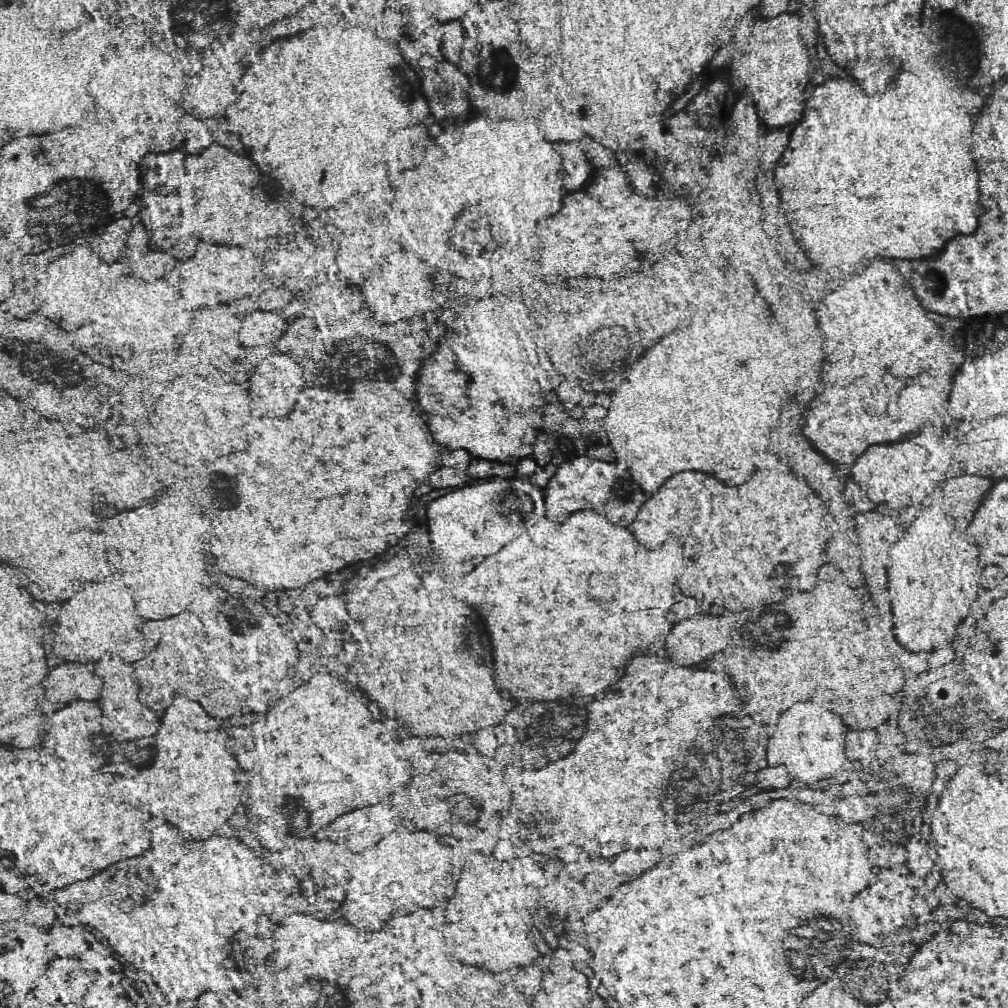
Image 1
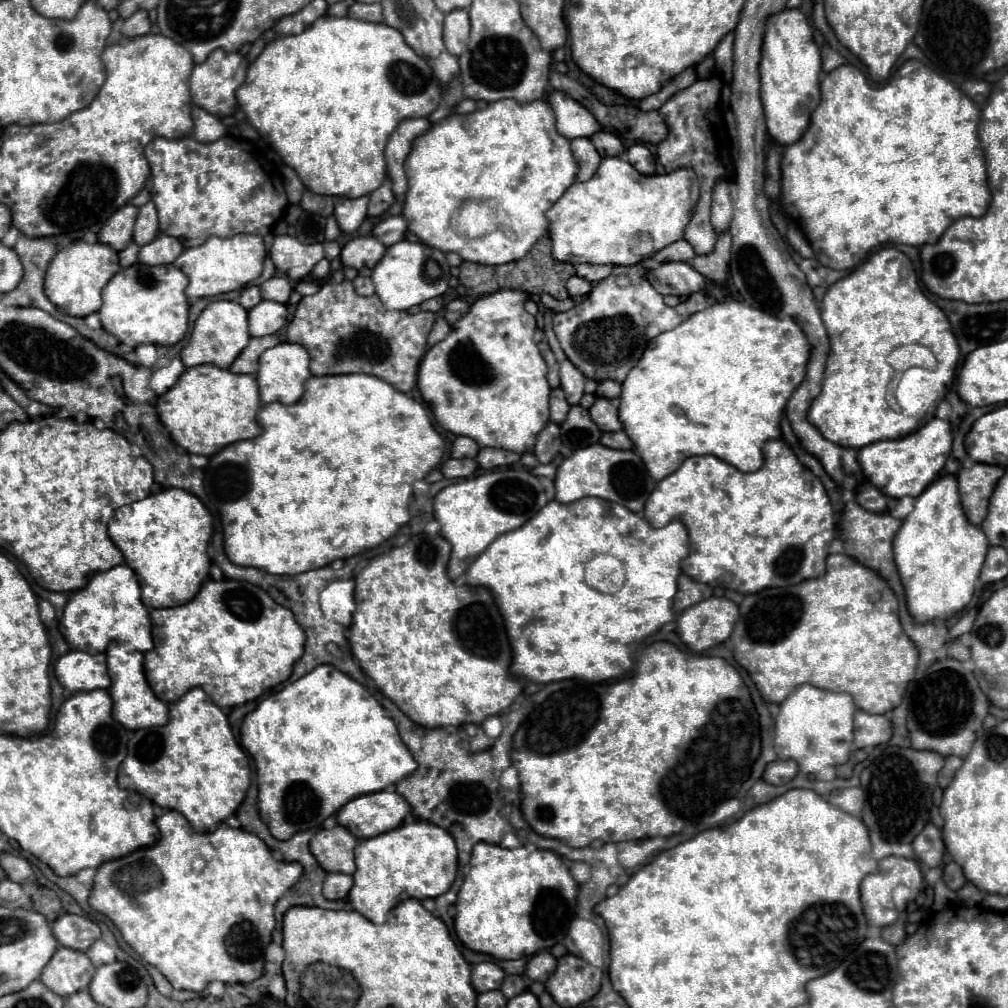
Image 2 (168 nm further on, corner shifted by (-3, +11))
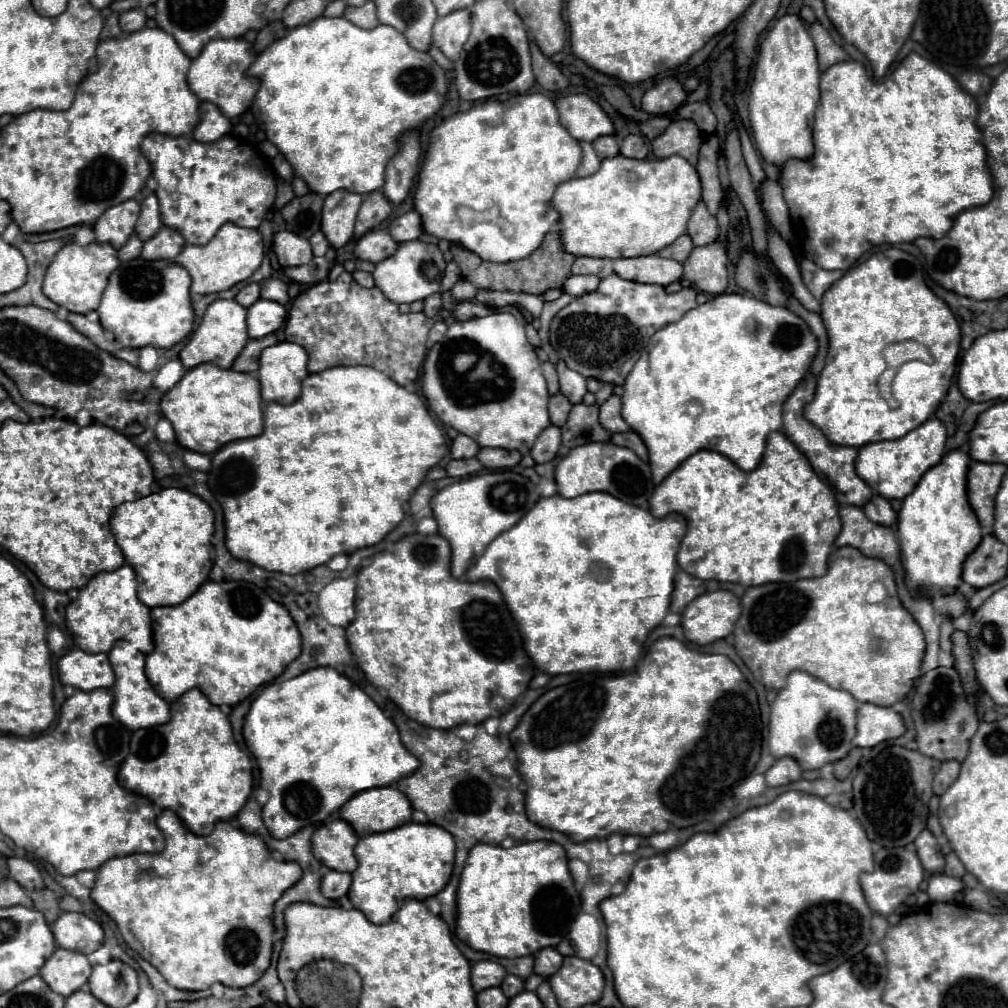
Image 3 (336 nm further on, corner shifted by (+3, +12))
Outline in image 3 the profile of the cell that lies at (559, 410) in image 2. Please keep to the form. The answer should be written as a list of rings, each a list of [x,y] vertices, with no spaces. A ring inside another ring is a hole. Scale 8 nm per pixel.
[[[554,394],[550,396],[550,420],[554,426],[564,426],[566,424],[566,418],[568,418],[568,412],[570,412],[572,404],[566,400],[566,396],[562,394]]]

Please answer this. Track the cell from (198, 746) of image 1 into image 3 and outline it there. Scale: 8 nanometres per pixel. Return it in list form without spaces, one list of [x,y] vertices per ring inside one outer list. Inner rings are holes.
[[[192,688],[176,704],[172,704],[170,722],[146,730],[136,730],[132,734],[130,754],[120,766],[118,782],[126,790],[150,798],[158,808],[174,810],[194,834],[208,836],[216,822],[234,818],[246,804],[252,792],[252,764],[248,754],[242,752],[234,740],[228,716],[220,708],[212,706],[198,688]]]

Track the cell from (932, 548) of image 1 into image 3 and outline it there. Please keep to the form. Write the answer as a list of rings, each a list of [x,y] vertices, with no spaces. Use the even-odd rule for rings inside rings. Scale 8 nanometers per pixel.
[[[952,450],[948,452],[938,466],[932,466],[918,482],[912,494],[908,494],[902,502],[902,508],[898,512],[898,536],[900,536],[900,546],[902,546],[902,564],[906,568],[906,584],[914,592],[920,586],[928,588],[934,584],[938,592],[942,594],[952,594],[956,586],[960,584],[962,576],[962,562],[966,556],[978,546],[982,540],[982,528],[978,524],[978,518],[974,510],[968,504],[966,496],[966,476],[968,476],[968,466],[970,466],[970,454],[964,450]]]

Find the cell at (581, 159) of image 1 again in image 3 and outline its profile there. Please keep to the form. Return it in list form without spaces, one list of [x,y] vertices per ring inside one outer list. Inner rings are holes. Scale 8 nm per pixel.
[[[580,142],[580,146],[582,146],[582,162],[576,170],[576,176],[590,176],[600,168],[600,158],[590,142]]]

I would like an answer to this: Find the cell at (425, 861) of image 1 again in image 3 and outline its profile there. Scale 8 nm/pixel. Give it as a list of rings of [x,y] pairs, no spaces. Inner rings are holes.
[[[408,822],[400,828],[360,838],[354,852],[358,868],[352,872],[348,898],[370,922],[386,924],[398,912],[404,898],[426,900],[448,884],[454,868],[456,844],[452,834],[436,824]]]

